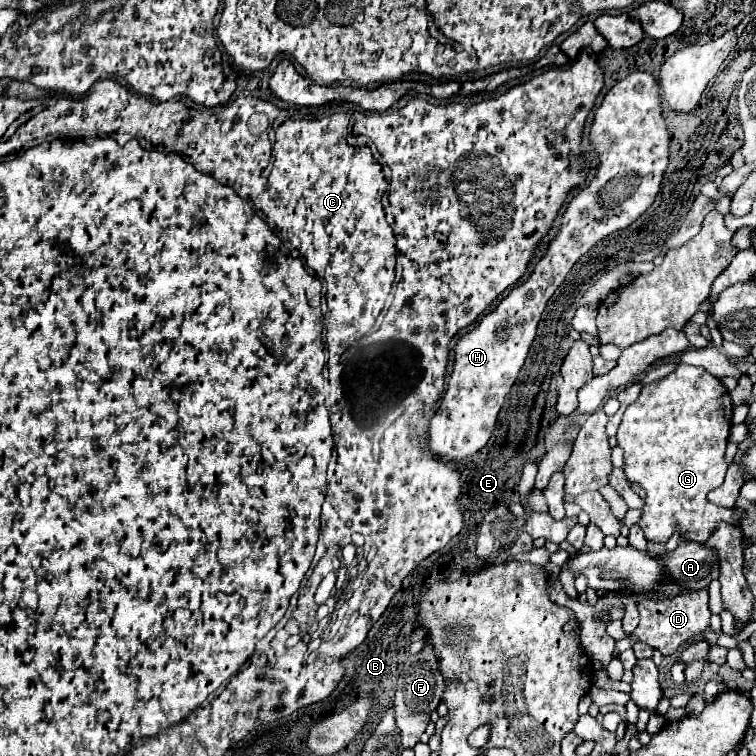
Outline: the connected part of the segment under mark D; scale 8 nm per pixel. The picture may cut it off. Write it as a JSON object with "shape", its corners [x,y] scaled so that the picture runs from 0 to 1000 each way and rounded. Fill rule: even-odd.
{"shape":[[[935,778],[906,783],[906,786],[890,788],[890,791],[880,791],[880,794],[851,794],[843,802],[845,802],[848,823],[840,831],[835,844],[815,848],[815,857],[835,857],[835,852],[839,852],[840,847],[848,847],[848,849],[858,852],[861,857],[869,857],[877,868],[882,868],[882,865],[890,865],[901,852],[906,852],[917,841],[927,839],[938,828],[938,817],[940,817]]]}

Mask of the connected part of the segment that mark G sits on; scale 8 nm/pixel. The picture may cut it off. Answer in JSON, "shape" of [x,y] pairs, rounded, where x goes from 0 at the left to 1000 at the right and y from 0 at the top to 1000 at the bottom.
{"shape":[[[896,481],[896,487],[882,495],[874,503],[866,503],[856,511],[851,511],[845,526],[829,537],[821,563],[816,569],[819,590],[827,601],[827,627],[832,638],[843,638],[856,651],[851,683],[845,688],[848,701],[858,714],[866,717],[882,717],[885,709],[893,704],[893,696],[898,696],[901,709],[906,714],[917,717],[933,717],[948,690],[964,690],[978,693],[980,677],[972,672],[954,672],[946,667],[938,667],[935,651],[956,640],[956,630],[962,624],[959,611],[959,590],[967,563],[967,548],[970,534],[962,524],[962,513],[956,505],[946,497],[940,497],[927,484],[911,484],[911,481]]]}

